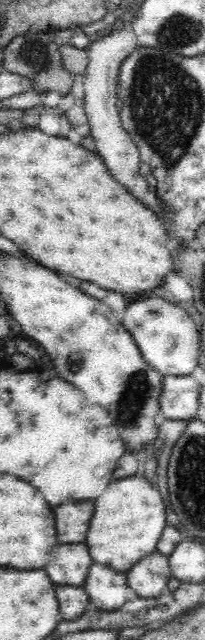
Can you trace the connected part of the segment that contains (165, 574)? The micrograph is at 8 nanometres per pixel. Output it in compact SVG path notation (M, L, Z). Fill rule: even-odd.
M156 551L141 557L125 572L127 585L139 598L156 598L167 588L171 575L168 558Z

